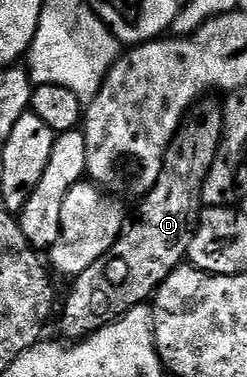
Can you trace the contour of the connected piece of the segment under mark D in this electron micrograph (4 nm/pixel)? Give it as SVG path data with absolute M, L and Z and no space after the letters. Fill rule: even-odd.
M202 100L181 120L177 133L167 147L167 155L163 159L163 171L159 171L159 179L153 190L140 202L141 210L137 213L137 222L134 225L132 222L117 238L117 242L99 259L95 259L91 267L87 267L87 271L72 278L70 285L73 286L65 297L65 310L61 313L62 338L75 342L82 337L89 337L95 331L127 315L136 305L146 304L167 279L167 275L171 275L171 271L178 269L188 258L189 244L203 212L201 204L203 179L207 179L207 171L211 171L211 163L215 163L215 155L219 151L225 126L221 105L209 100Z

